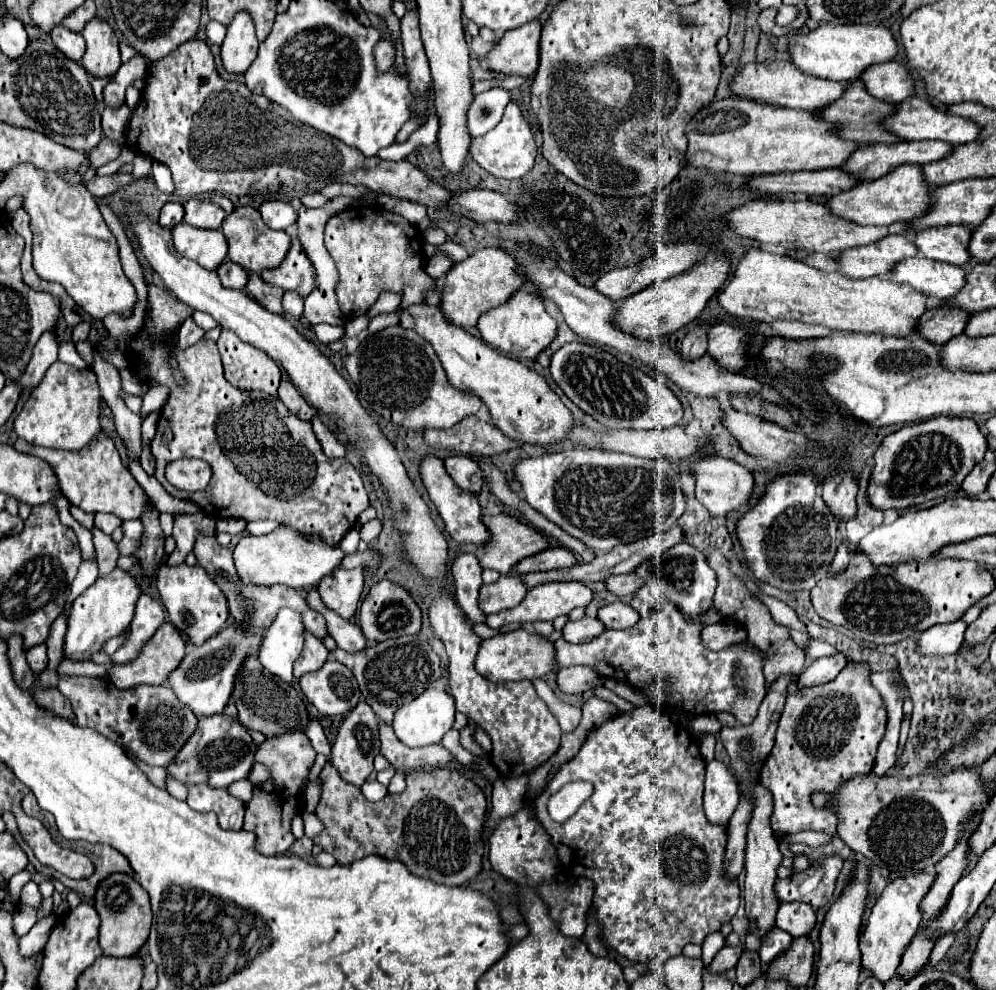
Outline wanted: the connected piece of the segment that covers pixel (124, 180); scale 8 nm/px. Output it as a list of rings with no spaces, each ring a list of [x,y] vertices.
[[[114,173],[110,177],[94,177],[90,181],[86,181],[86,189],[94,195],[94,197],[104,197],[104,195],[112,195],[118,189],[122,189],[124,185],[128,185],[132,181],[130,175],[126,173]]]

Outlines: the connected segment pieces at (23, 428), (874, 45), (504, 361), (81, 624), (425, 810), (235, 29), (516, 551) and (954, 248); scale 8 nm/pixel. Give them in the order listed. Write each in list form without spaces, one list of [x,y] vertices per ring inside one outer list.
[[[60,361],[52,364],[42,383],[32,391],[20,415],[14,421],[14,431],[20,439],[52,447],[82,451],[92,445],[102,431],[100,427],[100,389],[92,369],[74,369]]]
[[[820,23],[818,29],[810,29],[808,33],[794,31],[788,41],[790,63],[804,75],[832,81],[848,81],[858,77],[866,67],[892,61],[896,55],[896,41],[892,33],[882,25],[834,25]]]
[[[428,303],[406,307],[398,325],[416,331],[424,341],[432,345],[448,375],[448,383],[460,391],[476,395],[488,407],[492,423],[502,429],[504,435],[542,447],[564,443],[564,435],[574,419],[560,397],[536,371],[528,369],[512,357],[498,353],[468,331],[446,323],[440,309]]]
[[[114,569],[106,577],[98,577],[94,585],[90,585],[80,597],[74,599],[68,631],[64,641],[64,659],[70,661],[90,661],[94,653],[98,653],[110,637],[120,635],[128,629],[134,617],[134,603],[140,597],[140,589],[136,579],[122,569]]]
[[[329,762],[319,778],[322,793],[315,813],[324,823],[324,831],[314,837],[314,845],[332,853],[338,865],[380,855],[402,861],[408,871],[418,877],[428,877],[434,883],[450,887],[468,883],[480,871],[484,855],[480,833],[486,821],[486,797],[482,789],[460,771],[448,767],[410,771],[404,793],[386,795],[378,803],[368,801],[360,789],[342,781]]]
[[[238,13],[234,21],[228,25],[226,39],[220,47],[222,65],[228,73],[244,75],[246,69],[256,59],[256,51],[258,51],[258,39],[252,19],[248,19],[248,13]]]
[[[498,513],[498,515],[484,515],[484,525],[490,529],[490,543],[486,547],[482,547],[480,551],[480,565],[484,569],[496,569],[500,575],[508,575],[514,571],[516,563],[526,559],[526,557],[532,557],[544,549],[550,547],[550,541],[544,533],[540,533],[538,529],[534,529],[532,525],[526,525],[522,521],[518,521],[516,517],[508,515],[508,513]]]
[[[946,225],[946,227],[930,227],[916,233],[914,245],[918,253],[926,259],[944,261],[952,265],[964,265],[968,261],[968,233],[972,229],[964,225]]]

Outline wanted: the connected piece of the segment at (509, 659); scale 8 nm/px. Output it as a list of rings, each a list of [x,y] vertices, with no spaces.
[[[516,629],[508,633],[500,633],[496,637],[484,639],[480,643],[476,655],[476,671],[488,681],[520,681],[520,679],[536,679],[554,669],[554,645],[526,629]]]

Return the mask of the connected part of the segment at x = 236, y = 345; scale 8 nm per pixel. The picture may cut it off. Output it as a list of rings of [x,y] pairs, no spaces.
[[[222,329],[218,349],[224,363],[224,377],[242,391],[262,391],[276,395],[280,385],[280,367],[260,349],[238,339],[236,333]]]

